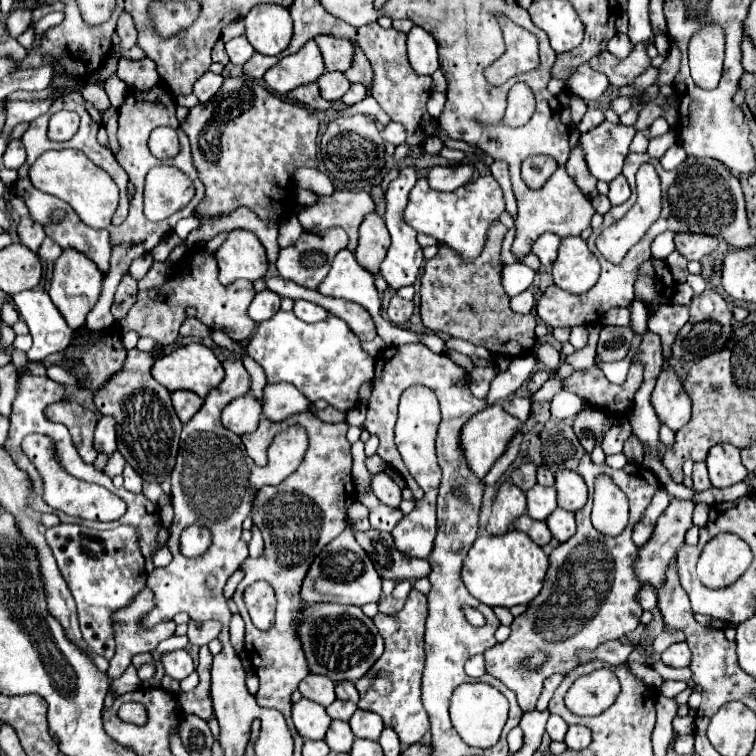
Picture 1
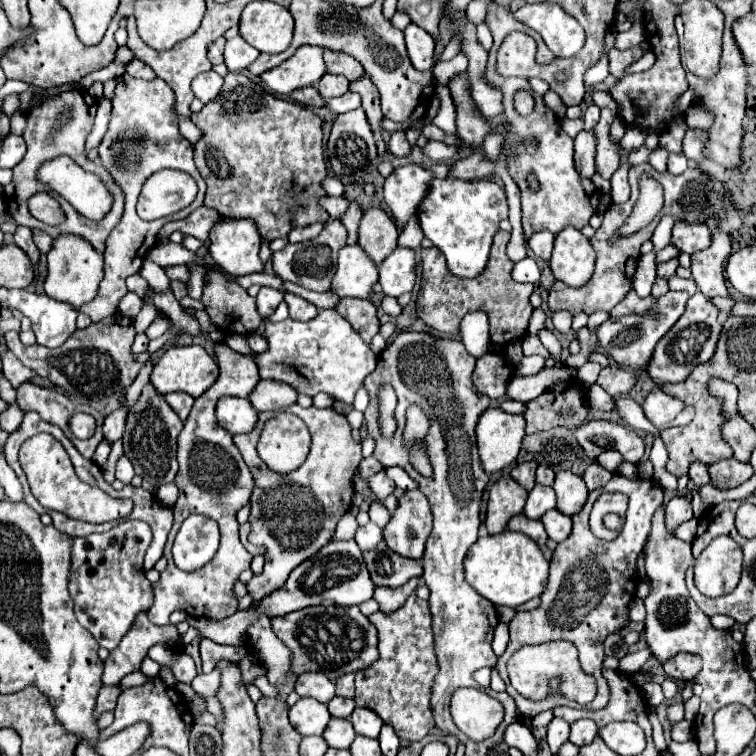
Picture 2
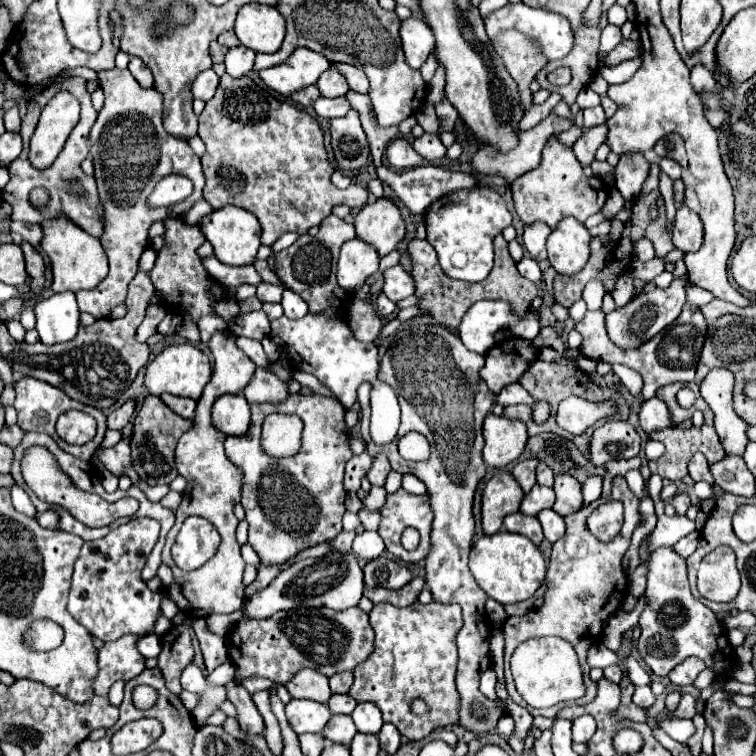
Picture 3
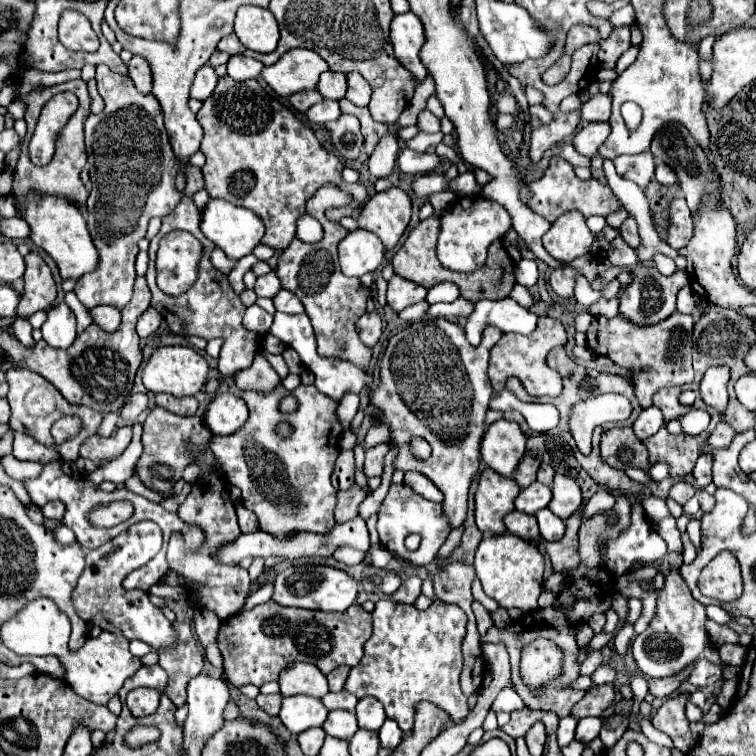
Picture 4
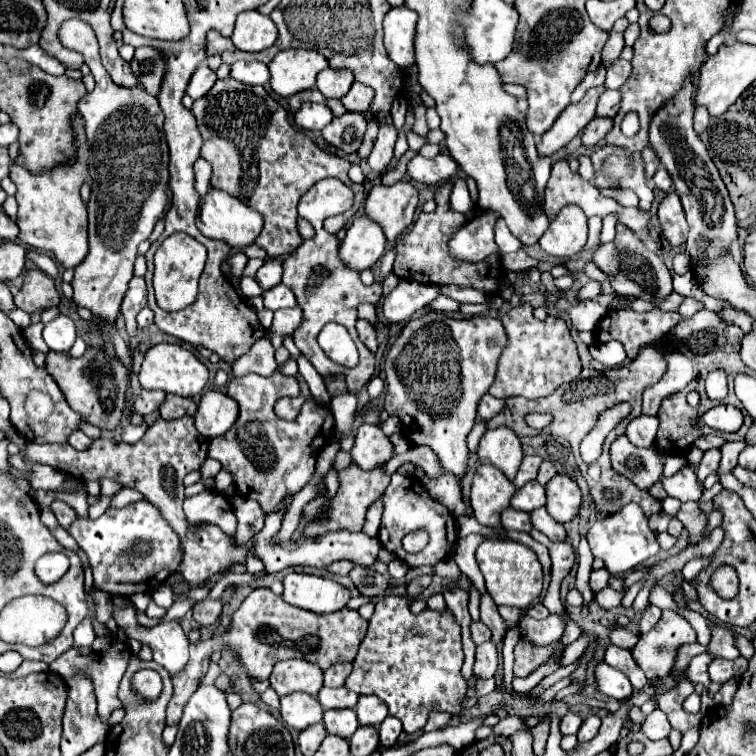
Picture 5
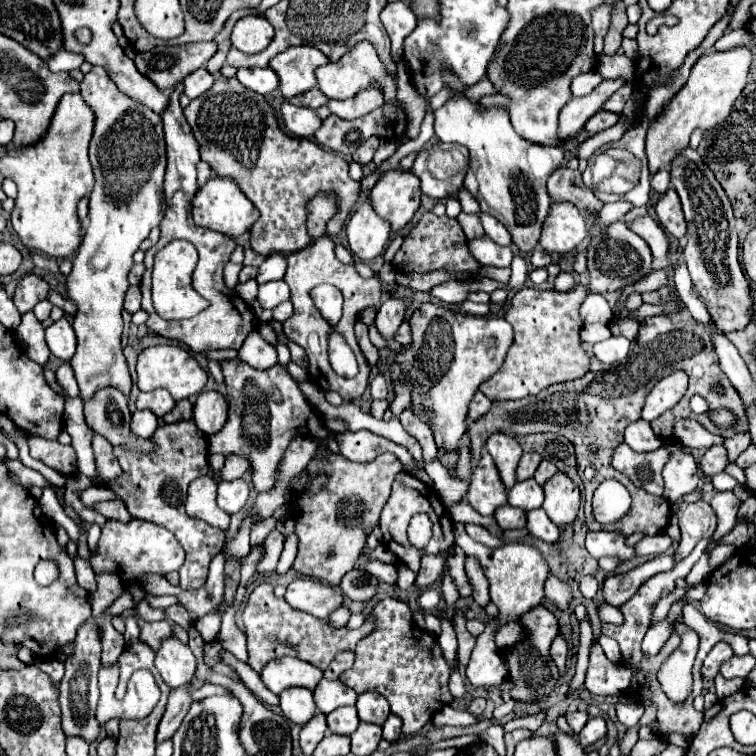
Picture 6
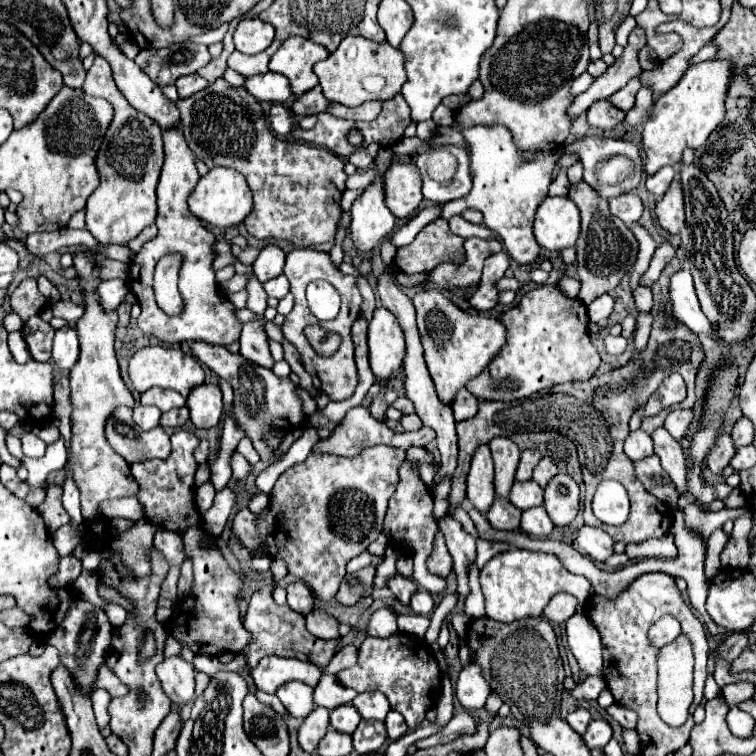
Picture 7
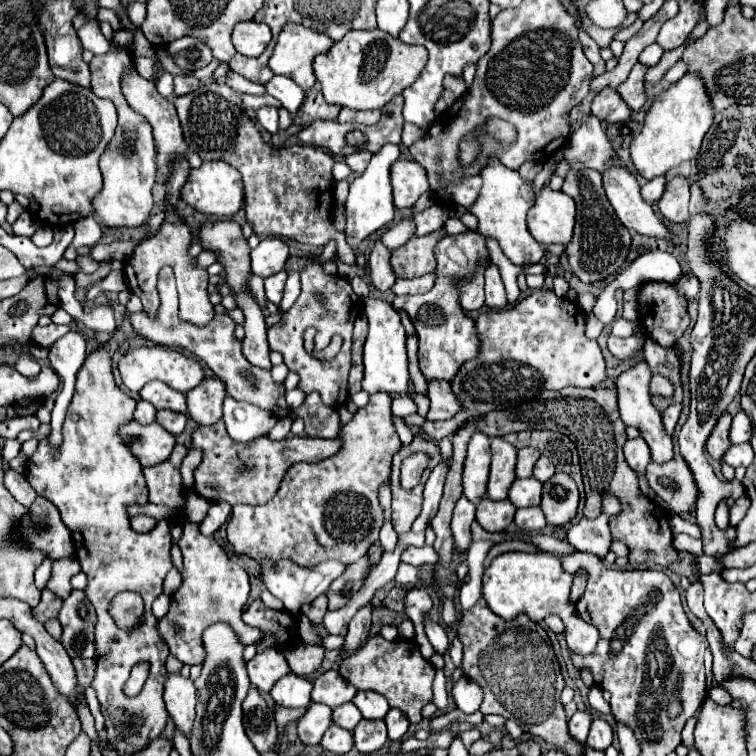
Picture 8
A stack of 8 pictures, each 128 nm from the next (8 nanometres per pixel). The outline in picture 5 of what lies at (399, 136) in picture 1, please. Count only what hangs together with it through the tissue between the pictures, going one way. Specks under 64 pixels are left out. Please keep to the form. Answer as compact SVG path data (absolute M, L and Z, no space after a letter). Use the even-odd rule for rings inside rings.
M440 152L436 158L424 158L422 154L416 154L408 162L410 178L430 186L442 184L444 180L452 180L456 172L458 172L458 164L446 152Z

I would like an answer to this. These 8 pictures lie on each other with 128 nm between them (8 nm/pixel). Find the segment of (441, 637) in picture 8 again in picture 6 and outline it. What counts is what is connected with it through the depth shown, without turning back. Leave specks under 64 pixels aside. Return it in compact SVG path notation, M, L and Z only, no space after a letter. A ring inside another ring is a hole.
M396 562L396 570L398 570L398 580L396 580L398 588L404 588L404 590L410 588L414 584L416 574L412 570L408 570L406 566L402 566L402 562ZM432 588L428 592L424 592L424 594L420 594L420 598L418 598L420 608L436 608L438 602L440 602L440 594L436 590L432 590Z

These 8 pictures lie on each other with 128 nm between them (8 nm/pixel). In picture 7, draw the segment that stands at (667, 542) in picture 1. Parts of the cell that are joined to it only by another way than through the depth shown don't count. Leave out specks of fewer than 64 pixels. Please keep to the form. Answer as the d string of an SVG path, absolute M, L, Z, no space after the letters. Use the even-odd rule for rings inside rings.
M666 428L654 430L652 440L654 440L654 448L662 460L664 470L668 472L670 480L674 482L676 492L680 496L684 496L688 492L688 456L686 456L686 452L682 450L680 442L676 442L666 432Z

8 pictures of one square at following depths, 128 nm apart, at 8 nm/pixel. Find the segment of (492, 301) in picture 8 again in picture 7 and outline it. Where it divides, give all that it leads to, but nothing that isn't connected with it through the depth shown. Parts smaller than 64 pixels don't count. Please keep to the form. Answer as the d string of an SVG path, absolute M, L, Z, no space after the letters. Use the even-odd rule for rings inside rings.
M498 252L498 254L490 254L486 260L484 260L484 272L482 272L482 282L496 282L504 276L506 268L510 266L510 260L508 260L508 254L506 252ZM474 292L468 300L474 310L492 310L496 306L498 292Z

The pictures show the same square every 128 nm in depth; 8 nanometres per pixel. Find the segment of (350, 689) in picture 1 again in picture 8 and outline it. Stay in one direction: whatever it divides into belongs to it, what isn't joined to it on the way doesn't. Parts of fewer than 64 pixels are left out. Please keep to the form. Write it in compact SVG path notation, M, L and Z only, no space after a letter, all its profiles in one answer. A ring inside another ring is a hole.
M366 604L352 618L350 628L348 628L348 634L346 634L346 642L344 642L344 656L356 652L364 644L364 640L368 638L370 616L372 616L372 604Z

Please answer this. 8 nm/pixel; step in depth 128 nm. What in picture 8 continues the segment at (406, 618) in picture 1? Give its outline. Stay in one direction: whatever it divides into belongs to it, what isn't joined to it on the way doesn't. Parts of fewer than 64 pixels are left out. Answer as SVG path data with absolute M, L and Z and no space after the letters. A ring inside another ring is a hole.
M382 636L368 638L360 650L352 656L344 658L340 664L340 674L346 678L356 690L372 690L382 694L392 708L398 708L406 714L410 724L422 722L422 708L424 704L432 702L432 680L434 680L434 666L422 658L418 644L414 640L384 640Z

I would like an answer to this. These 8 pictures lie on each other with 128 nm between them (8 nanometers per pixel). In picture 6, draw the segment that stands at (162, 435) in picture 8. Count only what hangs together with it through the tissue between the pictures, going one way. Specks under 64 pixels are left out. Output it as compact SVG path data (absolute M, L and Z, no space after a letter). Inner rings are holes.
M114 386L100 388L90 400L84 402L84 418L88 426L96 434L102 434L112 446L140 448L142 452L152 448L150 440L136 440L130 434L128 402L126 396Z

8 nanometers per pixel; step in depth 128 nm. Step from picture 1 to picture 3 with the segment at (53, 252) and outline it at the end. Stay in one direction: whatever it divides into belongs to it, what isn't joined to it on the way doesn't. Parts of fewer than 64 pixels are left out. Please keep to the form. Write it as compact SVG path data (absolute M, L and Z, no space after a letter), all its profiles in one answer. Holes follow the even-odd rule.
M12 222L12 230L22 234L24 240L28 240L34 248L40 246L40 240L44 236L42 232L42 226L40 224L28 224L28 222Z

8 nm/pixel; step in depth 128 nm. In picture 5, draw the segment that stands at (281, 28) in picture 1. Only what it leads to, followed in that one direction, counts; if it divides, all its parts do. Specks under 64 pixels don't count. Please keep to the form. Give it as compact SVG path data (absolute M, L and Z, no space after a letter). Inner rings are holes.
M258 10L240 12L236 18L236 28L232 34L232 42L238 50L244 52L260 52L270 48L276 42L278 30L270 16L260 14Z

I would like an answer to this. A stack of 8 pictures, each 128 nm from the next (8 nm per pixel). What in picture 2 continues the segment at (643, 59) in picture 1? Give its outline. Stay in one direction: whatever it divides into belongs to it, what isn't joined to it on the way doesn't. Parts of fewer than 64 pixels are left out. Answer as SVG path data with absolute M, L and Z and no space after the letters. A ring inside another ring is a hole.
M636 46L636 48L630 48L630 50L624 50L624 52L620 52L620 50L616 50L616 48L612 48L610 52L608 52L608 60L610 60L610 74L614 76L614 78L624 78L624 74L626 74L626 68L630 66L630 64L634 64L636 60L640 60L642 58L642 48L640 46Z

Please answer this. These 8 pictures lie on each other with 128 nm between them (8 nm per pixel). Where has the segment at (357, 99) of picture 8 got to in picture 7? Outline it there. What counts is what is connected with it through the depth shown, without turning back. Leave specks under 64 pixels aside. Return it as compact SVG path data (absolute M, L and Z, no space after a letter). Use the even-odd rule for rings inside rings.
M346 36L334 54L314 66L314 74L320 78L324 96L344 106L360 106L368 100L388 100L396 96L406 82L404 56L400 56L398 48L392 48L388 42L376 44L360 36Z

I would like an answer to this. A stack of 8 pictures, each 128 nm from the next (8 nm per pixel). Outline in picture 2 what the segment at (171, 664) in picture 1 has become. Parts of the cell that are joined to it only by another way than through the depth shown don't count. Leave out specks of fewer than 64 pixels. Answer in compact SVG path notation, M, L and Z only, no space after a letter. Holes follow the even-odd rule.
M156 644L150 648L148 656L160 666L168 668L174 674L174 678L180 682L192 682L192 678L196 676L194 660L186 652L174 652L166 644Z

